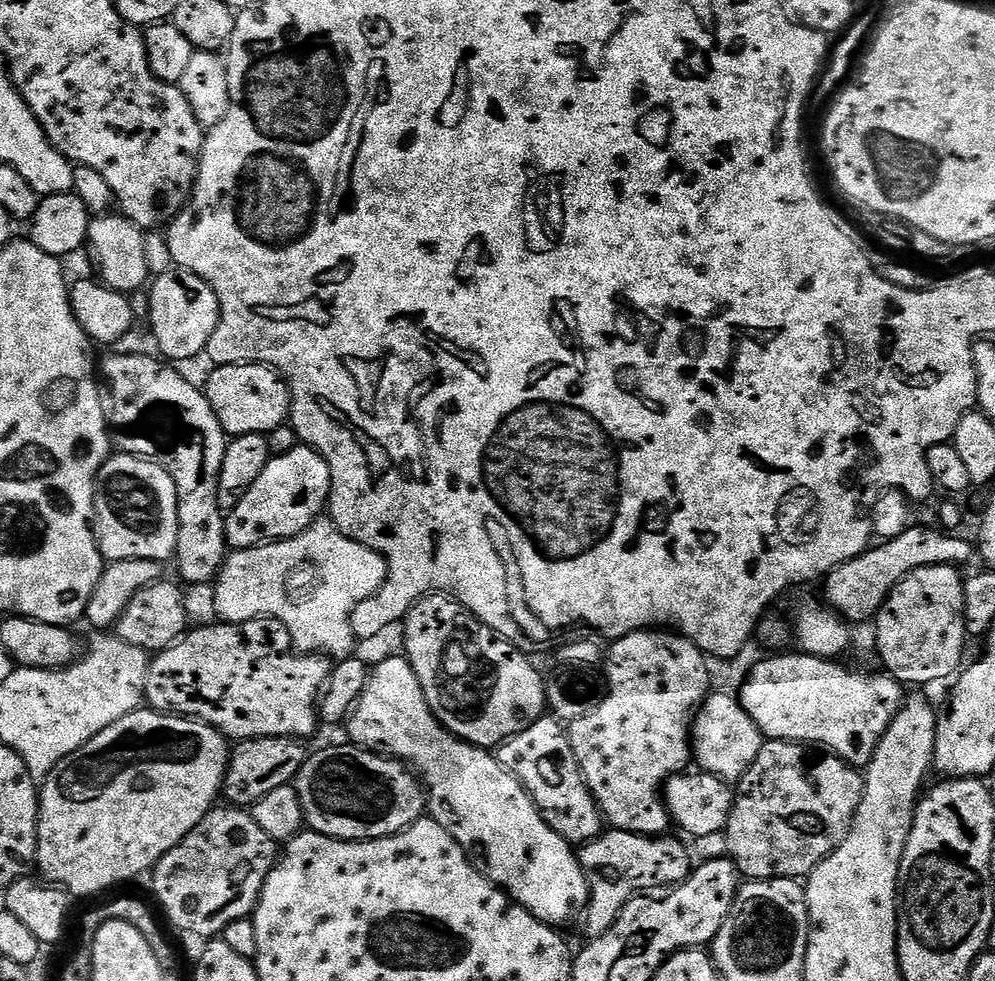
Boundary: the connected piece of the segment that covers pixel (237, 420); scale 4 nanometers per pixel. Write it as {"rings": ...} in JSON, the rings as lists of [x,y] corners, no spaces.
{"rings":[[[222,364],[210,374],[206,387],[206,395],[218,422],[224,428],[229,437],[242,434],[267,434],[280,424],[285,423],[290,416],[290,393],[283,376],[275,368],[269,368],[267,364]]]}

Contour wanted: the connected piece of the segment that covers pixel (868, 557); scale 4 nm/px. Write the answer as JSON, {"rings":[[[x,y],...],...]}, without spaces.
{"rings":[[[909,526],[898,538],[885,540],[869,547],[867,550],[846,561],[834,571],[829,572],[823,581],[824,592],[828,595],[827,603],[845,621],[871,621],[887,600],[892,589],[914,570],[925,568],[931,564],[951,564],[961,566],[974,556],[974,548],[967,544],[960,534],[949,534],[947,531],[935,532],[932,528],[916,528]]]}

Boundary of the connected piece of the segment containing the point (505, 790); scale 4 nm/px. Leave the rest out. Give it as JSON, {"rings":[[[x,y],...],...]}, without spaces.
{"rings":[[[403,655],[386,657],[373,670],[372,677],[363,681],[360,698],[347,717],[347,724],[347,739],[351,743],[379,756],[401,761],[414,769],[426,789],[427,815],[464,847],[497,888],[503,888],[515,903],[534,914],[536,920],[561,926],[588,903],[588,883],[573,845],[550,830],[536,809],[536,803],[528,797],[528,791],[497,762],[489,749],[478,748],[453,736],[437,720],[418,682],[418,674],[414,674],[412,664]]]}

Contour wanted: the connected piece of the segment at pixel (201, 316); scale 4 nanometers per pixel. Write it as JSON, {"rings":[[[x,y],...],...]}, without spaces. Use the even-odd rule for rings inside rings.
{"rings":[[[171,271],[151,281],[152,297],[148,300],[148,312],[152,315],[152,332],[160,347],[159,355],[169,356],[164,358],[175,362],[207,349],[214,330],[220,325],[220,303],[214,290],[202,278],[192,272]]]}

